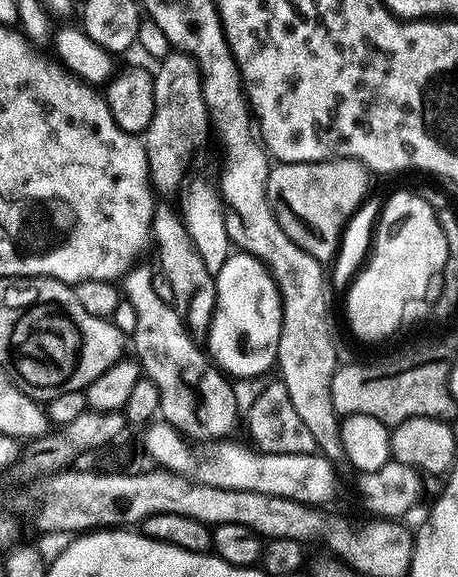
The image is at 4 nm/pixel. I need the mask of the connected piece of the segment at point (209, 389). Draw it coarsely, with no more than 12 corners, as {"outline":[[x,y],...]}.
{"outline":[[154,270],[123,278],[131,349],[160,416],[190,442],[237,425],[233,381],[159,299]]}

